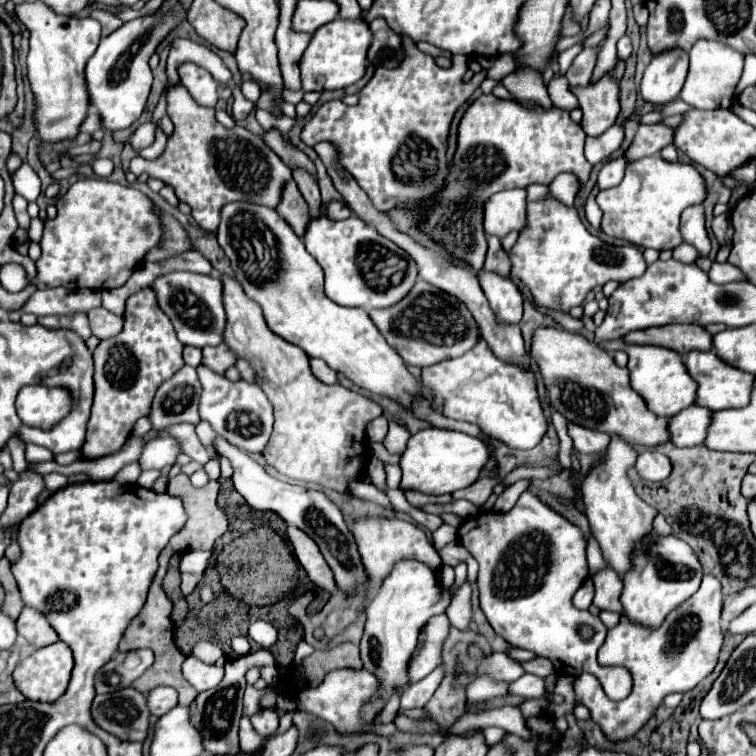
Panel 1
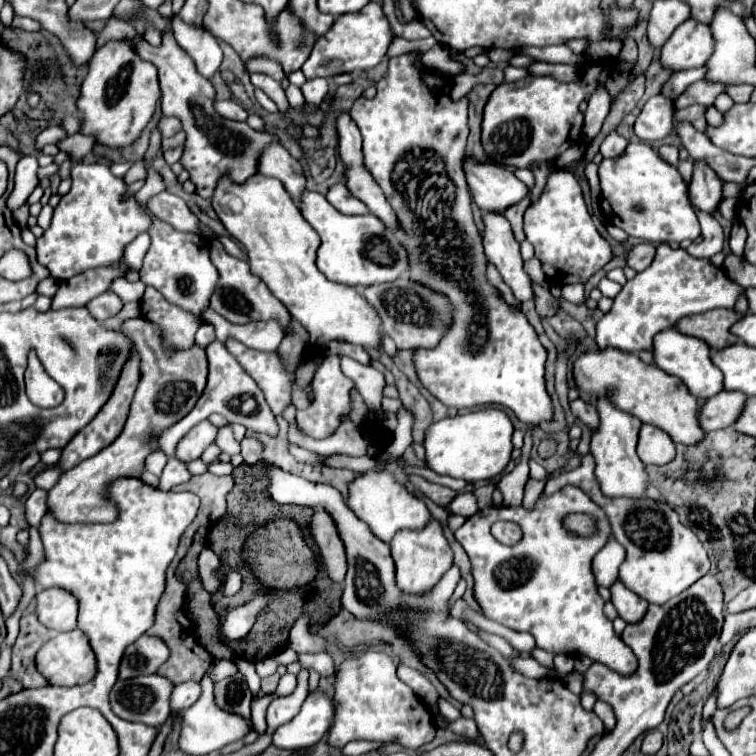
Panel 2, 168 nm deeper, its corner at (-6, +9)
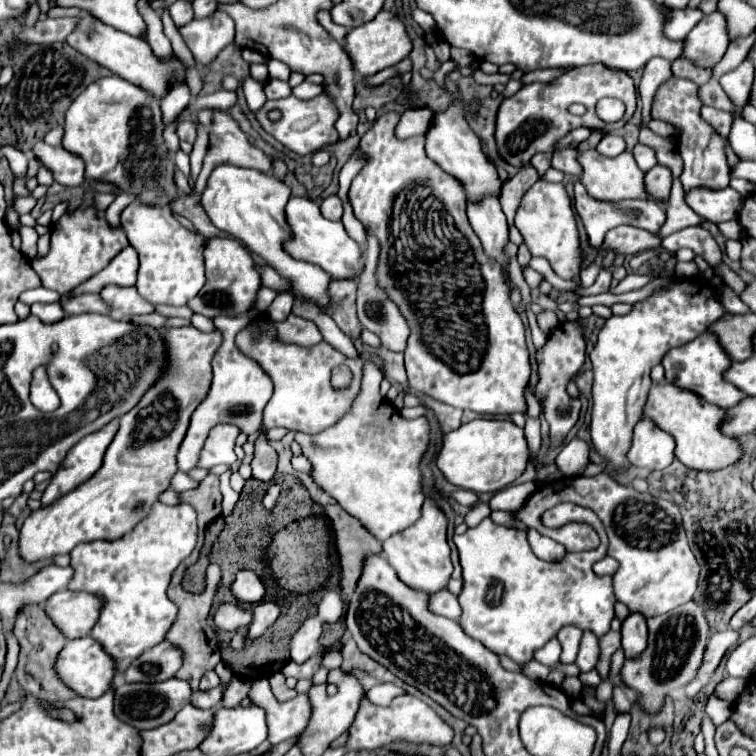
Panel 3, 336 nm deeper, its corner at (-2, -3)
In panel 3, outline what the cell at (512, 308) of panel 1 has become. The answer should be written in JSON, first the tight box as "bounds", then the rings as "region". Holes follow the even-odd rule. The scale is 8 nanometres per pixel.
{"bounds":[467,194,509,266],"region":[[[485,194],[479,200],[469,200],[467,202],[467,218],[483,242],[483,248],[487,256],[497,261],[502,266],[509,263],[503,252],[503,246],[509,240],[509,230],[507,230],[507,220],[503,216],[499,198],[495,194]]]}

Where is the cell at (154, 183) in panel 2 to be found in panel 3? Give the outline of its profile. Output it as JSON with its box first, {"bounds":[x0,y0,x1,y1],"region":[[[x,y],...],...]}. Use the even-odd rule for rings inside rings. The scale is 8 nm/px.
{"bounds":[121,204,205,306],"region":[[[129,204],[121,212],[121,226],[129,244],[137,250],[141,270],[137,274],[137,290],[151,304],[183,306],[205,284],[203,248],[205,240],[197,232],[181,226],[169,208],[147,208],[147,204]]]}

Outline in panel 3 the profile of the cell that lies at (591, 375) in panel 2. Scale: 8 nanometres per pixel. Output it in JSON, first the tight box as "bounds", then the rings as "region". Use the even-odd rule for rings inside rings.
{"bounds":[643,384,743,472],"region":[[[653,384],[651,396],[643,412],[647,418],[655,420],[659,428],[665,428],[665,432],[669,432],[675,438],[677,460],[681,460],[687,468],[715,472],[739,462],[739,458],[743,456],[739,440],[721,432],[725,410],[715,404],[707,404],[707,400],[697,396],[695,392],[689,392],[671,384]]]}

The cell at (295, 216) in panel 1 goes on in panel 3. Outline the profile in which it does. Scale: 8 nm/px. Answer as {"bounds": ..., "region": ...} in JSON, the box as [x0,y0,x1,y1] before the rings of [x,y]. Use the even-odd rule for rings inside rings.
{"bounds":[195,110,271,196],"region":[[[213,110],[213,124],[209,130],[209,148],[203,160],[203,168],[197,176],[195,196],[201,194],[201,188],[207,184],[207,178],[215,164],[235,164],[245,168],[255,168],[261,172],[269,172],[271,160],[253,144],[249,144],[247,134],[239,128],[233,116],[225,110]]]}

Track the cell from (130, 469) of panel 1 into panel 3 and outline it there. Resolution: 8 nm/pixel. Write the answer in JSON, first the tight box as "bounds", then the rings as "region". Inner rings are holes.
{"bounds":[171,472,199,492],"region":[[[177,472],[177,474],[173,476],[173,480],[171,480],[171,488],[173,488],[175,492],[193,490],[193,488],[197,488],[197,486],[199,486],[199,482],[195,482],[193,478],[189,478],[189,474],[185,474],[185,472]]]}

